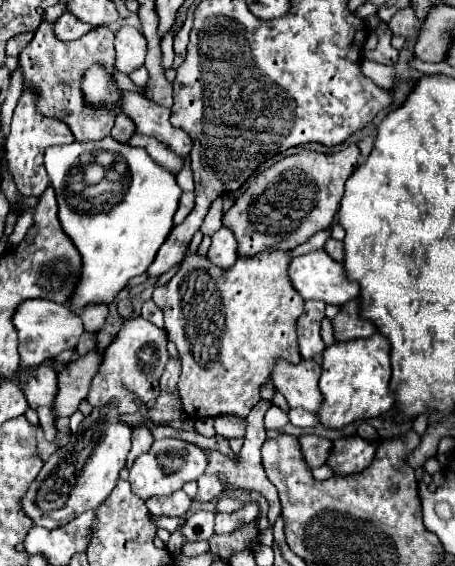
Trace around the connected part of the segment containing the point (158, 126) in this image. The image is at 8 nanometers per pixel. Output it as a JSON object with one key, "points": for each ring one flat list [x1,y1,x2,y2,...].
{"points":[[127,91,121,99,121,109,137,125,137,133,163,141,163,145,175,149,175,153,179,153,183,161,189,157,191,139,187,137,187,133,183,133,183,129,175,129,169,123,171,111,167,107,157,105,155,101,143,97,139,91]]}

